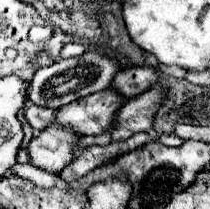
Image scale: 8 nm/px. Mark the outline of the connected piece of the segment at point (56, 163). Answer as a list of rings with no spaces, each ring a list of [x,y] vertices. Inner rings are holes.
[[[49,125],[45,131],[37,133],[29,147],[29,163],[45,169],[49,173],[61,173],[73,159],[73,147],[79,135],[71,133],[71,129],[61,129],[57,125]]]

